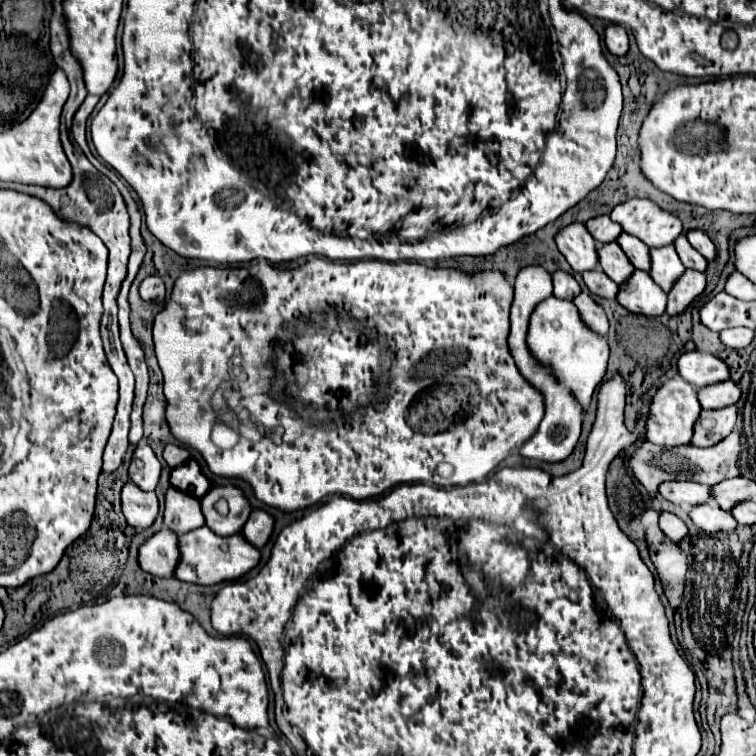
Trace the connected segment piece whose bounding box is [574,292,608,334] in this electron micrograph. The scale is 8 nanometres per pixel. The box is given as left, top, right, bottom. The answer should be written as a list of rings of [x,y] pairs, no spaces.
[[[578,294],[578,298],[574,298],[574,304],[576,308],[580,310],[580,316],[582,320],[596,332],[600,334],[608,334],[608,318],[606,318],[606,312],[600,304],[596,304],[592,300],[590,294]]]

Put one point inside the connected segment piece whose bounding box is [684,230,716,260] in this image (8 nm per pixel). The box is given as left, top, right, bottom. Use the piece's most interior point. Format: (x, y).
(700, 241)

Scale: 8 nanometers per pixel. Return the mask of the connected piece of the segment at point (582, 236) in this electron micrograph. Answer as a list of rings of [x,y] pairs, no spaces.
[[[572,222],[564,226],[556,234],[556,246],[562,252],[562,256],[568,260],[568,264],[576,272],[594,270],[598,266],[598,254],[596,254],[596,242],[588,234],[586,226],[582,222]]]

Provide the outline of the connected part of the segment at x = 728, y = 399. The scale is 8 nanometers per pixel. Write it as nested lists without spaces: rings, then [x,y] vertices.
[[[732,380],[710,384],[710,386],[704,386],[698,390],[698,402],[706,410],[716,410],[716,408],[736,404],[738,398],[740,398],[740,388]]]

